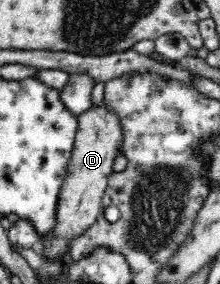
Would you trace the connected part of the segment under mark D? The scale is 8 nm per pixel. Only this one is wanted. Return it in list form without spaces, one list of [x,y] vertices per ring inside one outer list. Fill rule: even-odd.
[[[105,106],[89,108],[77,117],[77,133],[73,141],[67,173],[57,195],[54,229],[41,237],[37,252],[47,261],[65,264],[73,239],[90,229],[101,214],[102,199],[109,176],[113,173],[113,161],[121,149],[121,128],[115,114]]]

